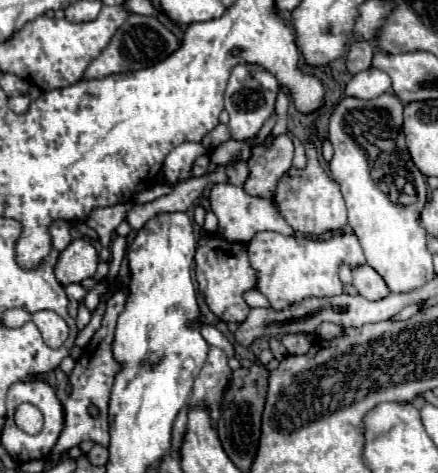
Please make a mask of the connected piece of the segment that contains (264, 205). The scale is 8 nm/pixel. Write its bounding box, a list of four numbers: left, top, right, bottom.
[208,184,294,244]

